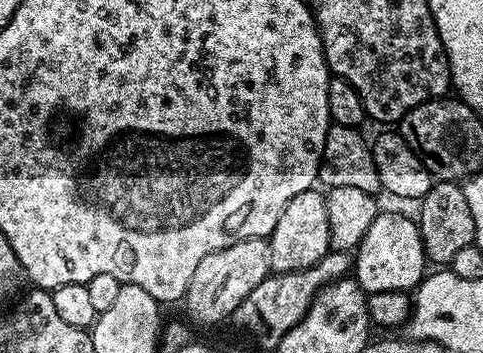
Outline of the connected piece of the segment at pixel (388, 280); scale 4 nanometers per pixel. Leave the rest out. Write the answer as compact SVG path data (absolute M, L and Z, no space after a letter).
M387 211L379 212L377 219L373 219L369 231L365 231L365 239L361 239L353 253L353 276L368 295L381 291L407 293L414 290L423 280L428 265L418 224L412 218L410 221L399 213Z

